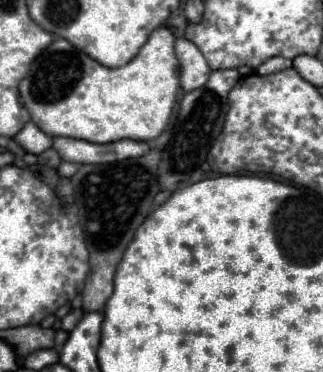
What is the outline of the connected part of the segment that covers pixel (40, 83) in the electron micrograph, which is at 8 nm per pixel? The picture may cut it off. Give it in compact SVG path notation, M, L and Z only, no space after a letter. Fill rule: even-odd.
M166 26L156 28L132 62L120 68L106 68L70 42L56 38L34 60L28 76L20 82L22 104L28 112L32 108L32 122L48 136L66 136L96 144L126 138L150 142L164 132L176 102L180 72L174 42L176 38Z

